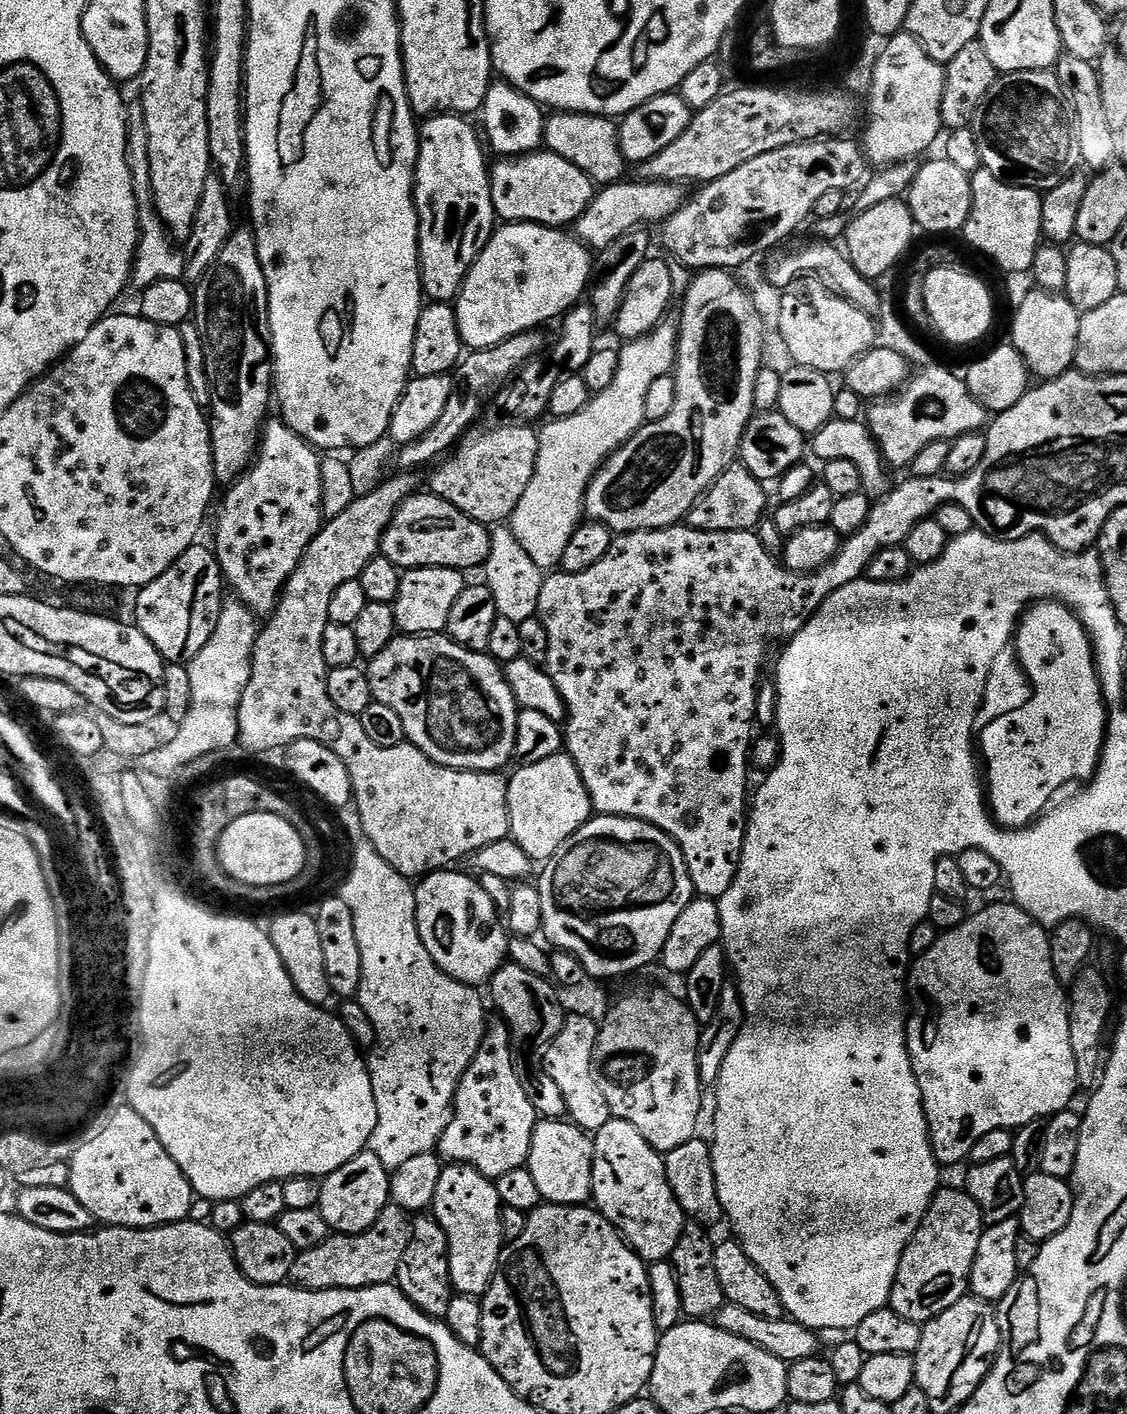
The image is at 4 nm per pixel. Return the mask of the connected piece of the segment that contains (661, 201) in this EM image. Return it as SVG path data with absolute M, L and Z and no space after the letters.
M661 180L626 183L617 182L601 187L590 206L586 206L584 213L576 219L574 235L589 250L610 246L614 238L618 238L624 232L648 226L644 224L663 225L665 220L669 220L681 208L686 199L685 189L678 184L664 184Z

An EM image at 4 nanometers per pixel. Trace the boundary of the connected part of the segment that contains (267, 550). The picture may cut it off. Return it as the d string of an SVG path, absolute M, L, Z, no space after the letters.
M269 419L262 429L258 451L254 459L249 463L248 467L227 485L228 493L224 496L224 501L220 504L220 513L216 516L216 544L214 543L214 551L216 560L220 564L220 574L224 578L224 583L229 589L236 591L235 599L241 604L245 604L257 618L267 618L272 615L276 605L280 602L280 593L284 591L286 582L290 578L290 574L294 574L294 570L300 564L300 559L305 550L310 546L310 542L318 535L322 527L322 521L325 519L324 514L324 483L322 482L322 470L320 462L321 453L312 445L307 444L300 435L294 430L290 430L290 426L284 423L283 419Z

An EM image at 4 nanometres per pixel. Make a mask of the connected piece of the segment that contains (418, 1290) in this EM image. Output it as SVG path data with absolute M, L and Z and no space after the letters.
M417 1215L410 1224L408 1241L398 1262L395 1283L414 1307L433 1318L447 1317L448 1306L454 1295L452 1281L448 1278L447 1254L446 1234L435 1215Z

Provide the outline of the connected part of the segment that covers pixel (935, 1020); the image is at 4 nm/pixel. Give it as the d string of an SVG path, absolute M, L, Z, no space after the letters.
M1007 902L1008 904L992 904L989 908L984 908L981 912L976 912L969 915L957 928L949 928L943 934L937 935L936 941L930 946L930 950L926 950L922 955L915 957L914 963L911 965L910 971L906 976L906 996L910 1001L910 1011L906 1016L906 1043L908 1045L908 1056L912 1060L912 1069L916 1075L916 1081L920 1087L920 1100L924 1103L924 1117L928 1119L928 1138L932 1141L932 1150L936 1153L936 1159L941 1165L956 1164L959 1160L965 1161L968 1157L968 1151L972 1148L972 1144L978 1138L982 1138L982 1134L990 1134L990 1130L995 1128L1006 1128L1009 1130L1019 1130L1025 1124L1036 1124L1043 1121L1049 1116L1053 1116L1055 1112L1065 1111L1069 1105L1068 1096L1072 1095L1077 1088L1076 1079L1076 1064L1075 1064L1075 1050L1072 1048L1072 1041L1074 1039L1070 1031L1070 1012L1066 1007L1066 996L1060 993L1062 983L1055 976L1054 968L1051 964L1051 948L1049 946L1049 933L1045 931L1041 925L1037 924L1031 916L1027 916L1022 909L1016 907L1015 903Z

